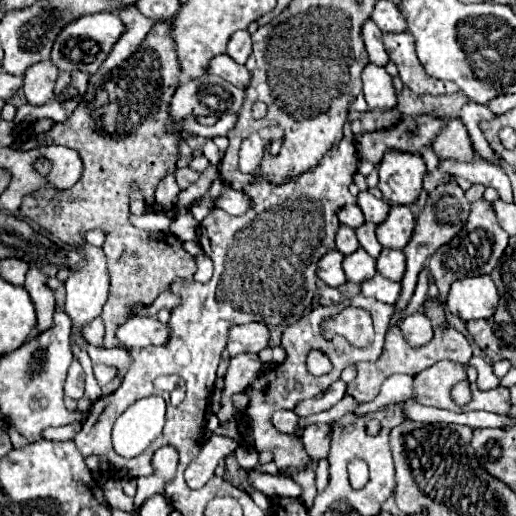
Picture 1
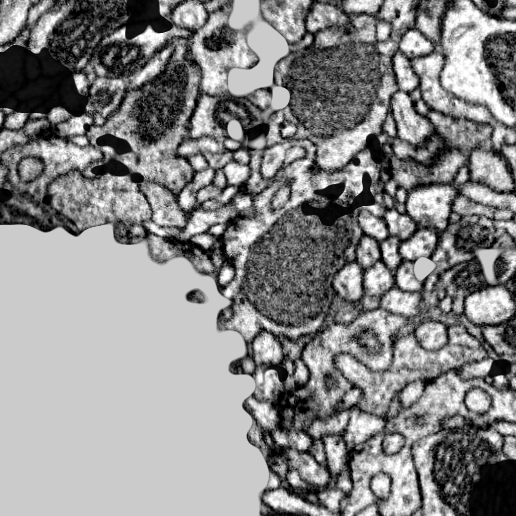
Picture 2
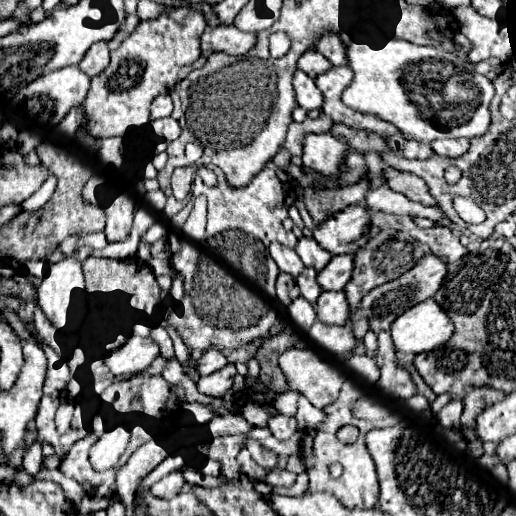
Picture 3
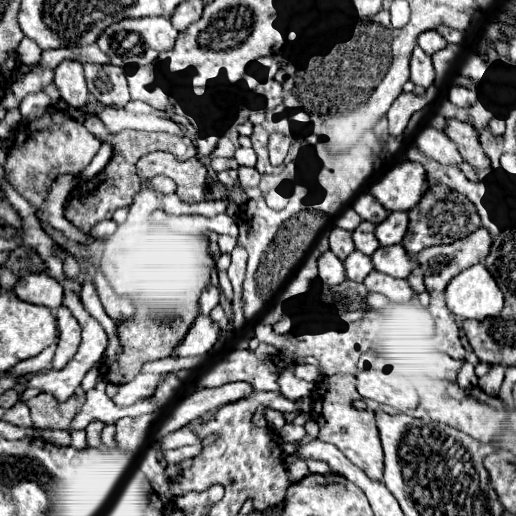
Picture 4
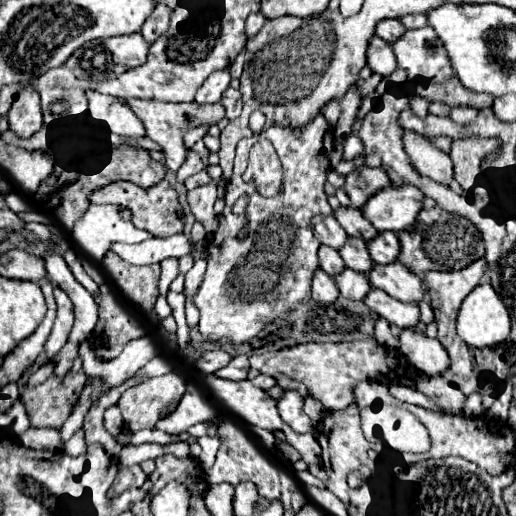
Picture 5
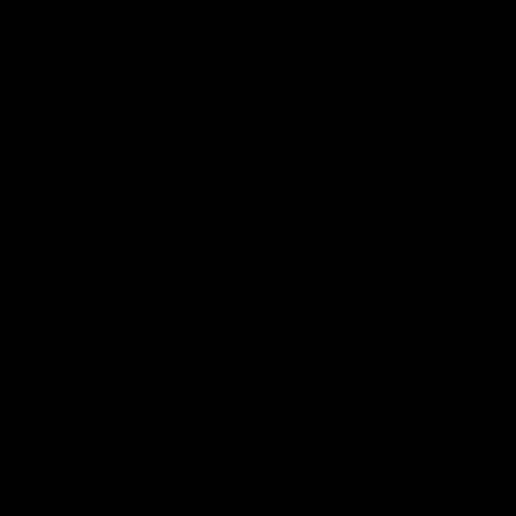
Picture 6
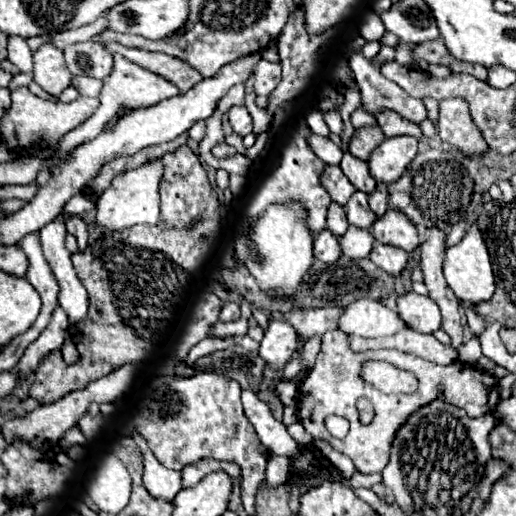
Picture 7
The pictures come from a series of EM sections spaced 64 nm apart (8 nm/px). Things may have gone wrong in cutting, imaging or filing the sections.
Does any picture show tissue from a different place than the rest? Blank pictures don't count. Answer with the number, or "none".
none

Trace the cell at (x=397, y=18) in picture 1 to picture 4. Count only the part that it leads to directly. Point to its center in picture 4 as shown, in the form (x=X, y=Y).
(x=431, y=41)

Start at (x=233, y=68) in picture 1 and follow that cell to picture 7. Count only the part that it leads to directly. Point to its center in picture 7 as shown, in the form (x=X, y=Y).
(x=268, y=76)

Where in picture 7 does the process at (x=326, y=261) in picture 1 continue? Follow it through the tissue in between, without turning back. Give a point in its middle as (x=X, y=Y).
(x=327, y=248)

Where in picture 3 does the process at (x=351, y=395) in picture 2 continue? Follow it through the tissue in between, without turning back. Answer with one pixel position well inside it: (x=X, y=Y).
(x=285, y=405)

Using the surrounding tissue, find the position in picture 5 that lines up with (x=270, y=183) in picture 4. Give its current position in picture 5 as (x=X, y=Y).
(x=237, y=192)

